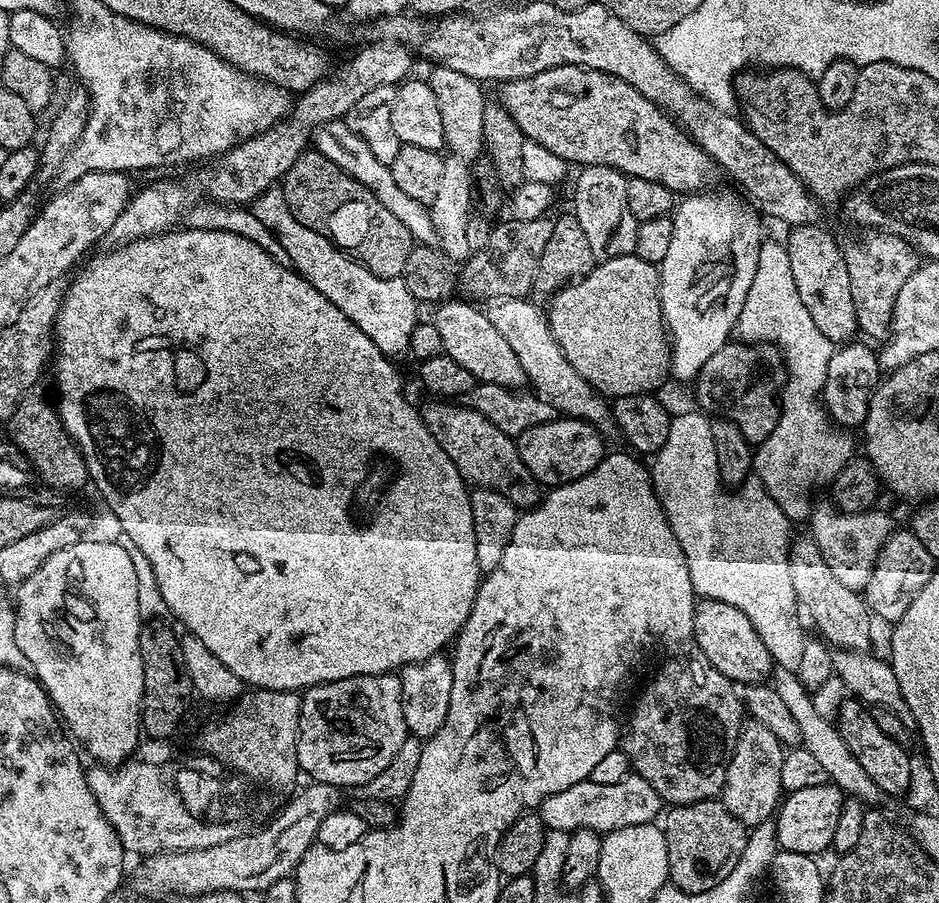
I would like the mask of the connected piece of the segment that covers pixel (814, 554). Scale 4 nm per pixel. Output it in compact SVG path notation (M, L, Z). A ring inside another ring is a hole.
M804 534L791 541L788 565L790 582L794 582L796 603L802 609L803 615L808 615L813 626L821 632L817 633L835 649L845 652L869 651L872 648L873 613L863 595L852 592L830 571L830 566L826 566L826 558L822 558L822 550L818 550L811 535Z

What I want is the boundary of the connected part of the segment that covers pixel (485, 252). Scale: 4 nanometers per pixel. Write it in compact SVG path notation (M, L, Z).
M509 219L507 223L497 223L490 234L490 242L463 261L461 268L464 269L458 272L458 284L464 287L465 297L476 302L509 300L527 297L528 291L531 293L535 289L538 262L542 262L542 250L546 250L546 242L550 242L552 220Z

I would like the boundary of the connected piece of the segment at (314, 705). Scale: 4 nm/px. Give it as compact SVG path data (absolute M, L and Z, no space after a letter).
M383 672L319 684L307 689L300 702L296 739L300 771L305 777L308 775L308 778L318 783L330 783L341 790L353 790L386 770L398 750L403 747L403 740L409 736L406 718L402 718L402 686L399 675Z

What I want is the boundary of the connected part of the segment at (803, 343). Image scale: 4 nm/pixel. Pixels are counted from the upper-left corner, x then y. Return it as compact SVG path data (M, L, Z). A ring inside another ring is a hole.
M765 239L758 250L758 270L750 282L750 294L742 302L735 335L745 344L774 344L782 350L786 379L782 389L782 407L778 426L754 452L754 476L778 502L789 521L807 521L814 507L812 487L819 480L831 481L853 459L852 440L847 431L833 424L824 411L822 393L826 370L834 344L818 330L794 284L793 271L785 245Z

